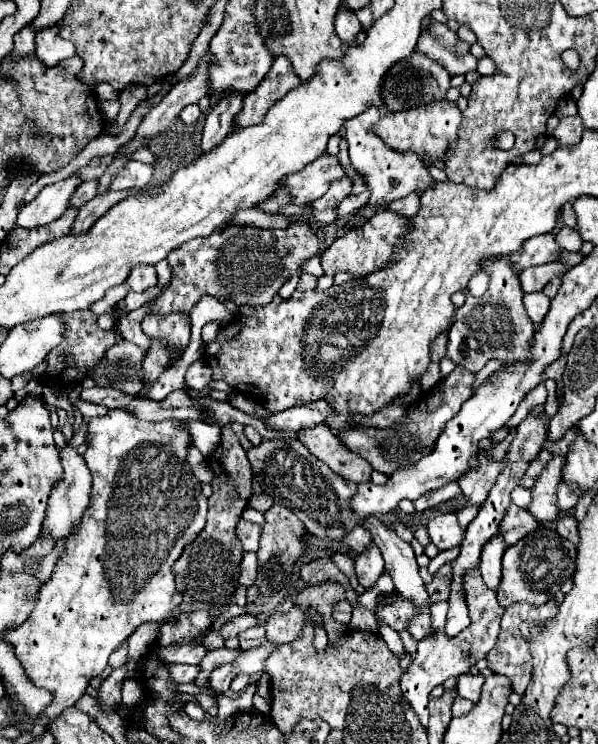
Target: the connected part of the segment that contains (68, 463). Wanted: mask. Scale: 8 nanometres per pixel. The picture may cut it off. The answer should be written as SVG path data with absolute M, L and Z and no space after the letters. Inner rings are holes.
M63 447L61 449L61 463L63 463L63 477L59 481L55 481L55 485L51 489L47 517L43 523L45 533L49 533L55 541L61 537L69 537L73 533L79 519L83 517L83 511L89 505L89 495L91 495L91 473L87 471L83 457L73 447Z

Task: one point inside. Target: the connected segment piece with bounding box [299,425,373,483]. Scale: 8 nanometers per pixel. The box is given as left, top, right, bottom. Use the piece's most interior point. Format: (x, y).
(318, 439)

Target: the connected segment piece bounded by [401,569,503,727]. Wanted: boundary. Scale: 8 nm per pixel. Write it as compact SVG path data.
M471 569L463 575L463 593L465 593L465 603L469 609L471 625L461 631L455 637L449 637L443 631L435 631L433 635L427 635L419 643L419 651L415 661L411 661L409 669L403 673L401 679L401 691L419 715L423 727L427 727L427 717L429 717L429 693L437 687L443 685L449 677L459 677L461 673L469 673L469 669L479 661L485 659L485 655L491 651L491 647L497 641L499 635L499 621L503 615L503 607L495 599L495 591L489 591L481 579L479 569Z

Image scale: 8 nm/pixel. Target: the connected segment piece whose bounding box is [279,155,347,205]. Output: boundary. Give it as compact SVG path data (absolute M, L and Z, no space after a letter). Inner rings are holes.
M323 155L315 159L315 163L309 163L303 171L297 171L295 175L283 179L279 187L287 187L291 191L293 203L303 205L319 199L335 179L347 177L345 169L339 163L337 155Z

